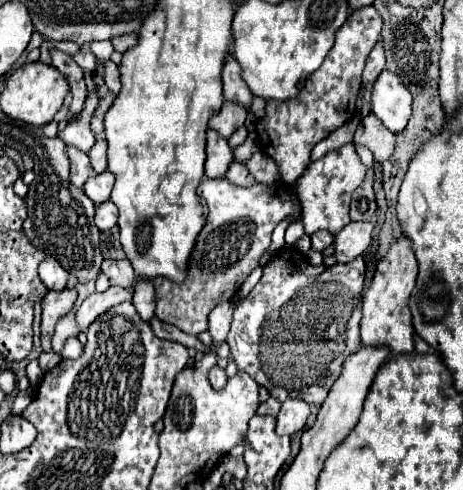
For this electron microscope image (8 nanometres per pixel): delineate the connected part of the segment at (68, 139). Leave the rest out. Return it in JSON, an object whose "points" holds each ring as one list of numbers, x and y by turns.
{"points":[[97,91,87,97,85,107,77,115,77,119,71,121,71,123,67,123,67,127,59,133,59,137,65,141,65,145,73,145,75,149,81,149,85,153,93,147,95,137,93,137,93,133,89,129,89,119,91,119,95,107,97,107]]}

